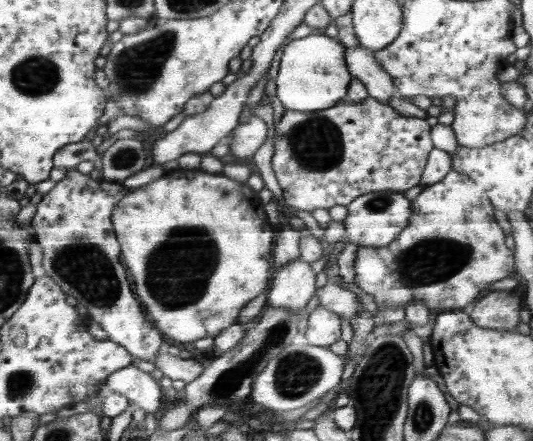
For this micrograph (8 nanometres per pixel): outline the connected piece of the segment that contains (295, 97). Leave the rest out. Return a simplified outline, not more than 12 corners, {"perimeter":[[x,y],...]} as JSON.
{"perimeter":[[338,38],[284,48],[276,96],[285,110],[342,101],[353,81]]}

